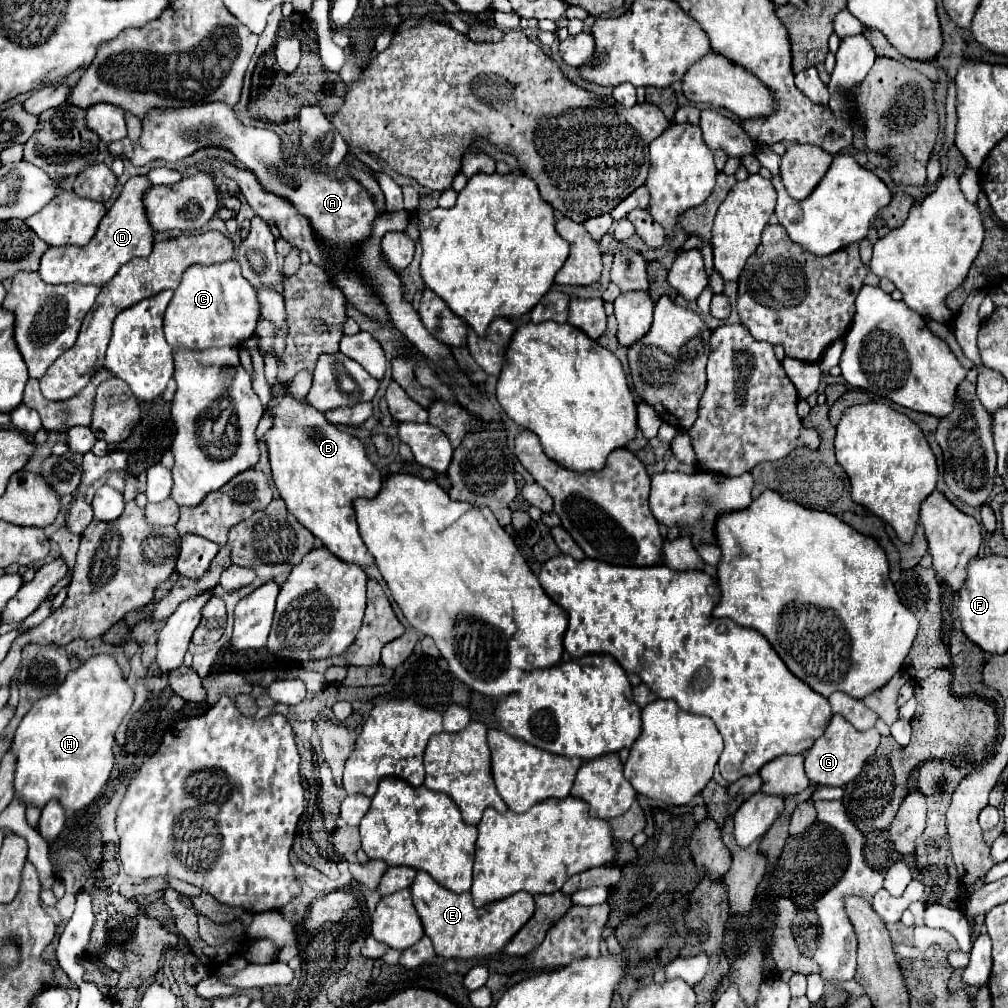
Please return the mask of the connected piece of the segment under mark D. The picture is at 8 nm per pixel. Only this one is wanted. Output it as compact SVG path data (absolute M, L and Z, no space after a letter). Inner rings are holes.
M134 176L130 178L112 208L106 212L106 216L100 220L100 226L96 230L96 236L86 246L60 246L50 248L44 252L40 260L38 274L48 284L92 284L92 286L104 286L108 280L114 278L114 274L120 270L122 264L126 264L132 258L148 258L152 244L154 244L154 230L148 224L142 194L152 184L146 176Z

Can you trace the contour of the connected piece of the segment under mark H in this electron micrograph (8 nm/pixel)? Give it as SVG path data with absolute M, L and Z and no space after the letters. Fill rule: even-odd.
M106 654L92 656L78 670L70 672L64 684L56 692L52 692L44 700L38 700L30 708L30 712L22 718L14 734L14 740L10 744L10 750L14 752L16 758L14 794L20 796L24 806L34 806L42 810L50 800L58 800L64 810L78 812L84 810L88 804L92 804L112 772L114 732L122 722L124 714L130 710L132 700L134 700L132 688L122 678L122 672L114 662L114 658Z

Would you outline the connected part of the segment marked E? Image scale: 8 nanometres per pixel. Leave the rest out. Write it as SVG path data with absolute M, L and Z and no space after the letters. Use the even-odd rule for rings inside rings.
M418 872L410 890L424 924L424 934L432 940L436 954L444 958L480 958L496 954L534 914L534 898L528 892L516 892L500 902L474 908L470 892L454 894L436 884L428 872Z

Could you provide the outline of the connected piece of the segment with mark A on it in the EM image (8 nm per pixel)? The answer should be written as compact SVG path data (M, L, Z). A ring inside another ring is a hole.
M204 104L196 108L184 108L182 112L154 112L146 118L146 122L142 122L142 136L136 144L124 138L112 142L108 150L114 156L126 156L136 166L144 166L158 158L164 162L178 162L204 146L222 146L232 150L244 168L250 168L256 174L266 190L288 198L298 208L298 212L310 220L314 232L326 240L336 254L348 256L348 252L352 252L362 242L362 238L368 236L372 222L378 216L368 192L356 180L342 180L326 172L314 172L310 168L286 168L280 154L280 138L270 130L242 126L234 110L226 104Z

